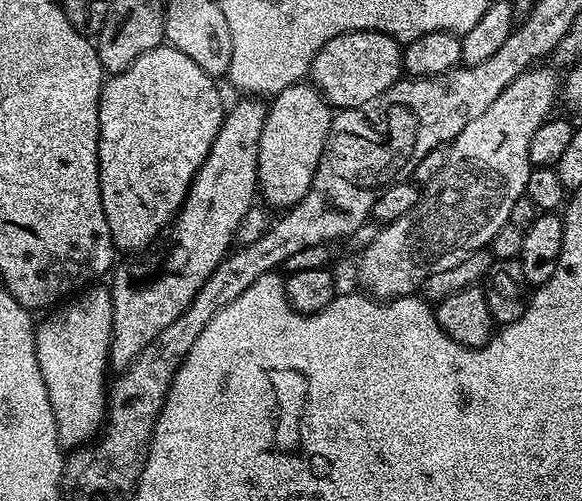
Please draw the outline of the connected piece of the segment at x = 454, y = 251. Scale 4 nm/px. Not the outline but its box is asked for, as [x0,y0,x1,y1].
[357,65,559,301]

